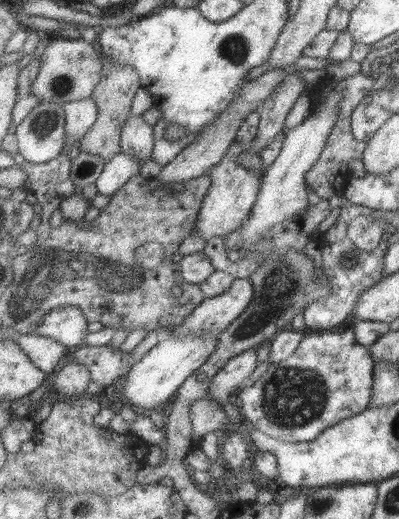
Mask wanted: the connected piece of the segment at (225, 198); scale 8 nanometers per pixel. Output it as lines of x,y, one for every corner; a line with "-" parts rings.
227,153
224,159
215,166
211,171
210,176
212,178
213,184
203,201
202,207
200,208
200,213
195,225
195,233
205,237
206,240
210,240
212,237
217,235
227,235
239,229
249,219
249,215
253,210
254,204
256,203
256,196
259,190
259,181
262,179
262,173
265,168
262,166
261,175
258,177
258,172
252,172
252,170
244,169
242,164
239,162
236,153

